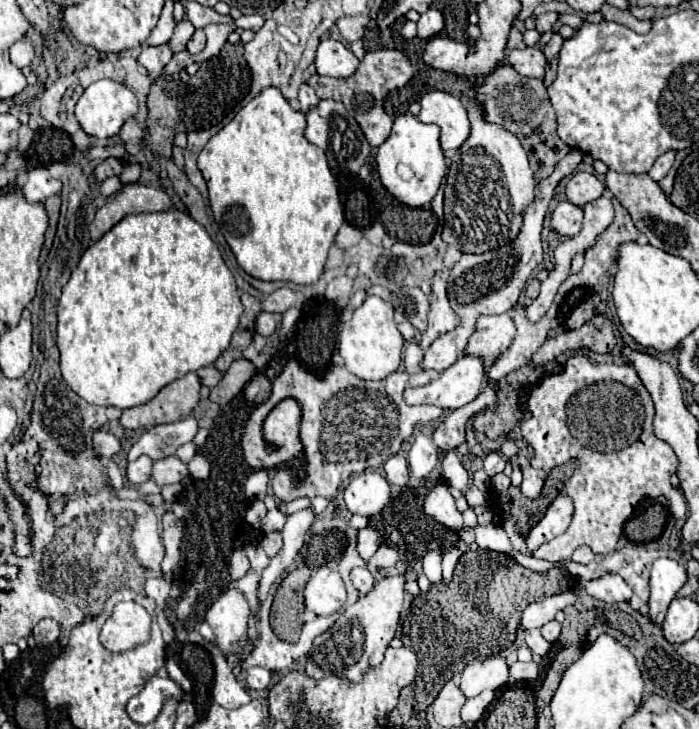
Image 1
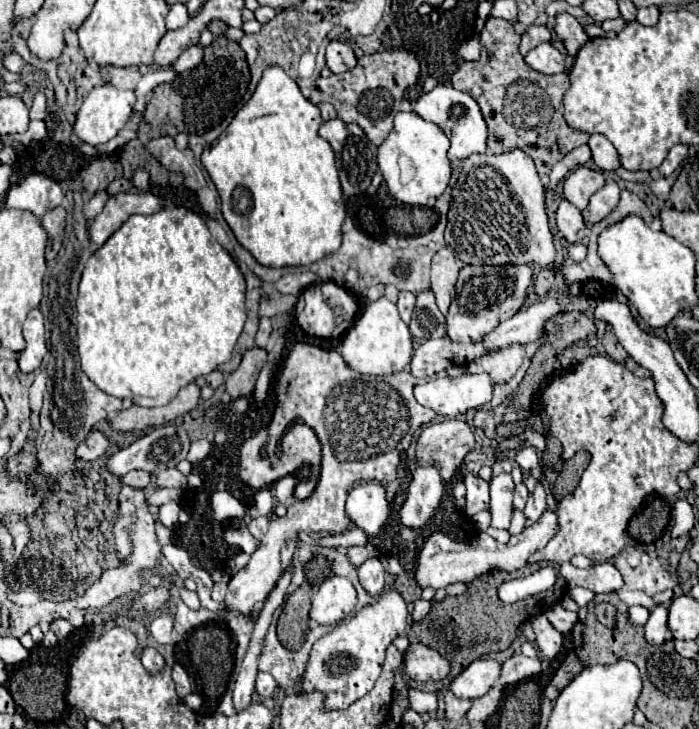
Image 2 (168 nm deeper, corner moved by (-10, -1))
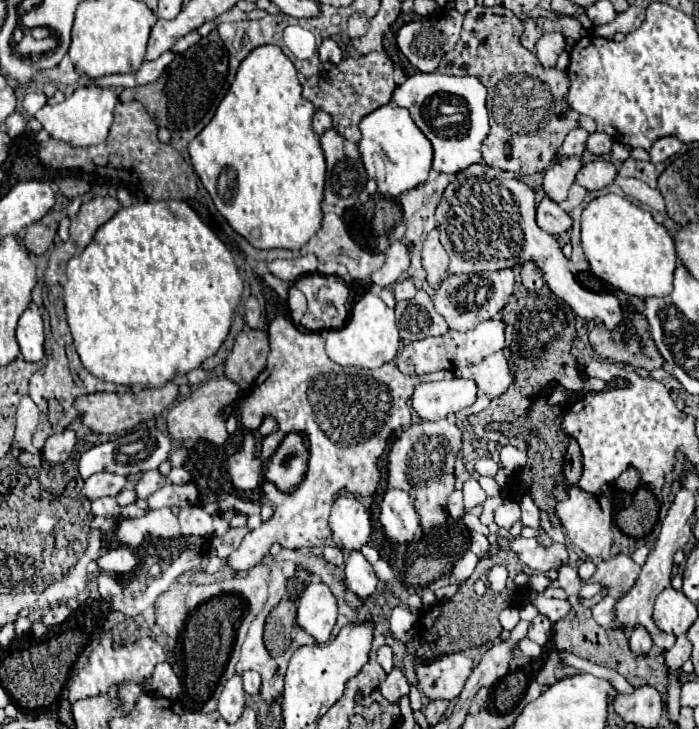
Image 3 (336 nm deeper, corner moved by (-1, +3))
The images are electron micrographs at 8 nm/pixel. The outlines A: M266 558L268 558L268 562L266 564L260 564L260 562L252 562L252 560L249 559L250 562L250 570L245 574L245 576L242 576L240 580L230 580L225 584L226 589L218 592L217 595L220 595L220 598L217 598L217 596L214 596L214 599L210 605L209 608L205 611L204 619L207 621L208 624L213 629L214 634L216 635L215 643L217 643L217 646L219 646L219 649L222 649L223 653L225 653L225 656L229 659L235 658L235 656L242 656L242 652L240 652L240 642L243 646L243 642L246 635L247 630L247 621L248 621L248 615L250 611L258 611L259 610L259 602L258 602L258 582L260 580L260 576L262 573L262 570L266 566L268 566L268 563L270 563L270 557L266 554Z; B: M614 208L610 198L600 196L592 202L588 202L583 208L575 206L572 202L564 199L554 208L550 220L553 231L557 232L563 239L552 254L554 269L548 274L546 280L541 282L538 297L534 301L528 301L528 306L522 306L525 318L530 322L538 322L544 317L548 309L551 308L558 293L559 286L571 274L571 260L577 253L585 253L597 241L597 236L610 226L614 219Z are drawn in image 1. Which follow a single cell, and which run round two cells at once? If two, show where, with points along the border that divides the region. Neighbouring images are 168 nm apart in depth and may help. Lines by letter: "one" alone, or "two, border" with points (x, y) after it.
A: two, border (226, 588), (235, 587), (238, 589), (245, 596), (250, 610)
B: two, border (582, 208), (582, 223), (579, 231), (574, 235), (562, 237)

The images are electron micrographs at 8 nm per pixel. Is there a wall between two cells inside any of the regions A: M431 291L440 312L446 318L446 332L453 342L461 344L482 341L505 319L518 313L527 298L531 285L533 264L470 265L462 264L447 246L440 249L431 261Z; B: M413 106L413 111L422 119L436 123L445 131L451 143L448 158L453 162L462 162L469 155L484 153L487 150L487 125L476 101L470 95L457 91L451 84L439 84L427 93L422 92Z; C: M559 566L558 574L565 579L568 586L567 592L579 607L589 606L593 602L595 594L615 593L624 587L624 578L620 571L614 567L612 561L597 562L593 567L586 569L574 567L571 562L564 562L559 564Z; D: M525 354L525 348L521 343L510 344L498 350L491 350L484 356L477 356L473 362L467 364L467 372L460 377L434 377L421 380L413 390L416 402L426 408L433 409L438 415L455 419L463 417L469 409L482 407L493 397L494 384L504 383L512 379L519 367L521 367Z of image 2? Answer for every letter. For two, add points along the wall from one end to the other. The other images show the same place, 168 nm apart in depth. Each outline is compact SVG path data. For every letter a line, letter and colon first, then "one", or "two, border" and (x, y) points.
A: two, border (461, 265), (452, 290), (445, 315)
B: one
C: two, border (568, 588), (579, 585), (595, 593)
D: two, border (466, 372), (476, 373), (483, 371), (494, 383)

